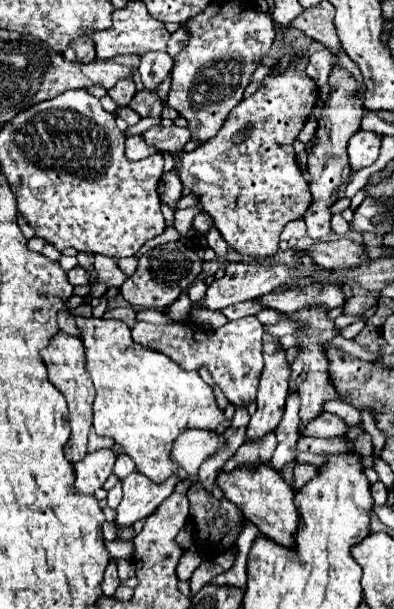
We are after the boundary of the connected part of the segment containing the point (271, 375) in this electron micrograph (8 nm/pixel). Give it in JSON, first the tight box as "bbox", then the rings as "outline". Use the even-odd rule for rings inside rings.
{"bbox":[246,335,288,441],"outline":[[[264,335],[264,373],[258,385],[258,409],[250,419],[246,441],[254,441],[272,433],[284,413],[288,395],[288,361],[286,353],[278,349],[278,339]]]}

